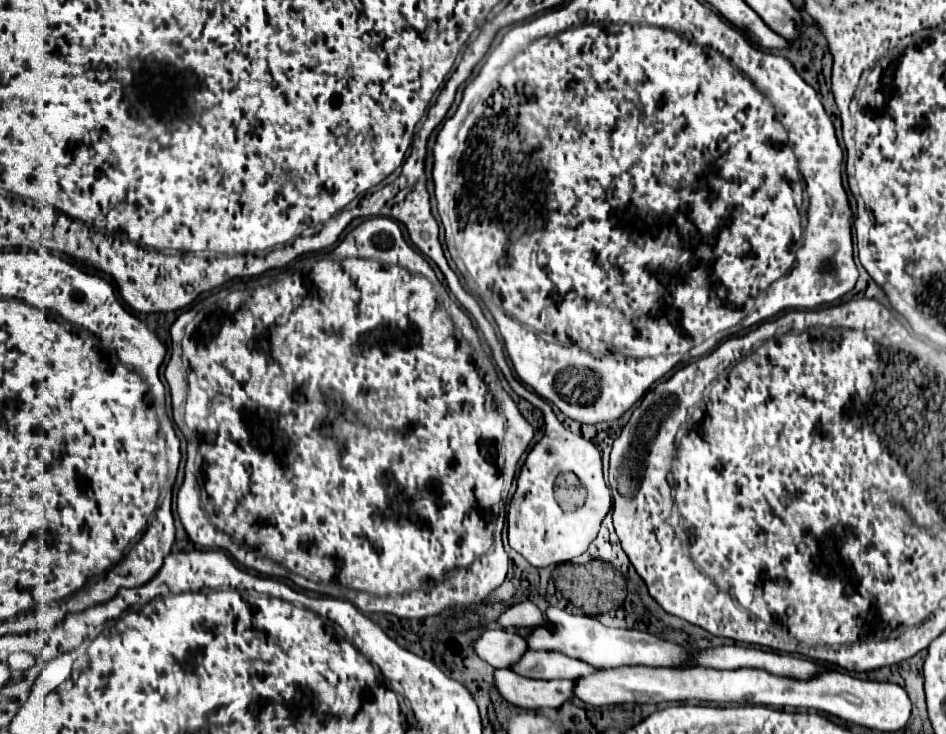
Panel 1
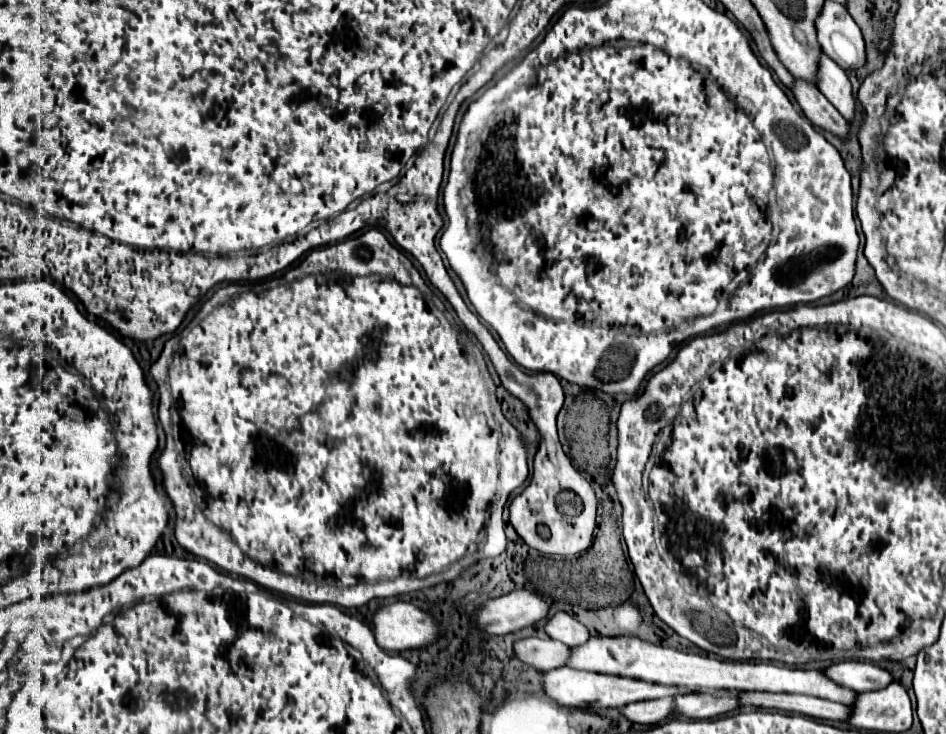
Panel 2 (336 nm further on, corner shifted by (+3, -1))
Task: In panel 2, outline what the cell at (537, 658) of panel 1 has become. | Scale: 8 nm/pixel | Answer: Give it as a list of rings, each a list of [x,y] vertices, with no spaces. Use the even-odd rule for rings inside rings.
[[[592,636],[586,644],[570,648],[570,658],[566,666],[574,670],[588,670],[624,678],[636,678],[650,684],[664,684],[664,686],[694,686],[694,688],[708,688],[708,690],[758,690],[758,692],[788,692],[788,694],[806,694],[816,696],[840,704],[852,702],[856,698],[854,690],[836,686],[830,682],[820,670],[800,670],[800,668],[786,668],[766,662],[744,662],[744,660],[720,660],[712,656],[700,656],[690,652],[680,652],[674,648],[658,646],[644,642],[634,636]]]

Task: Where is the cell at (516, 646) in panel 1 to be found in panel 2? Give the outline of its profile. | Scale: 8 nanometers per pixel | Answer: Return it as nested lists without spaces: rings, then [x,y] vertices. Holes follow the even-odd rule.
[[[522,638],[514,642],[514,654],[520,662],[544,672],[562,666],[568,660],[568,646],[556,640]]]

